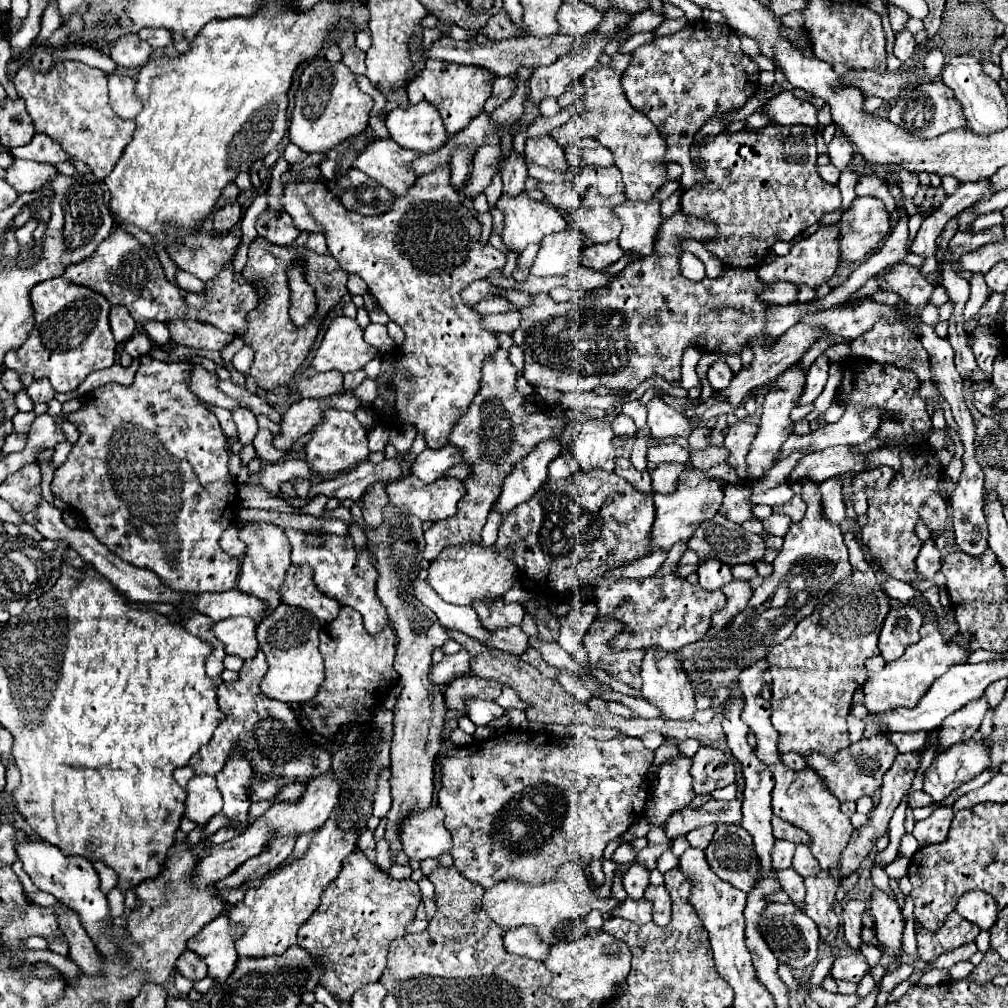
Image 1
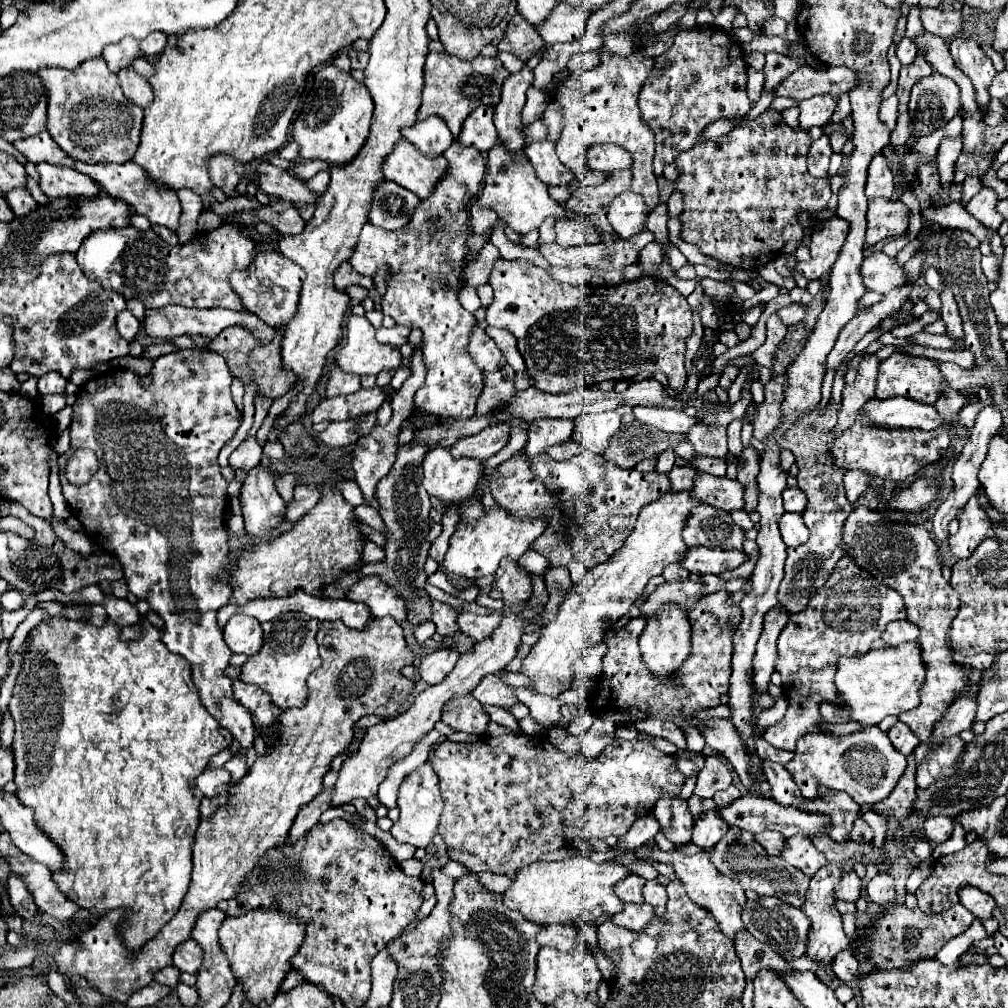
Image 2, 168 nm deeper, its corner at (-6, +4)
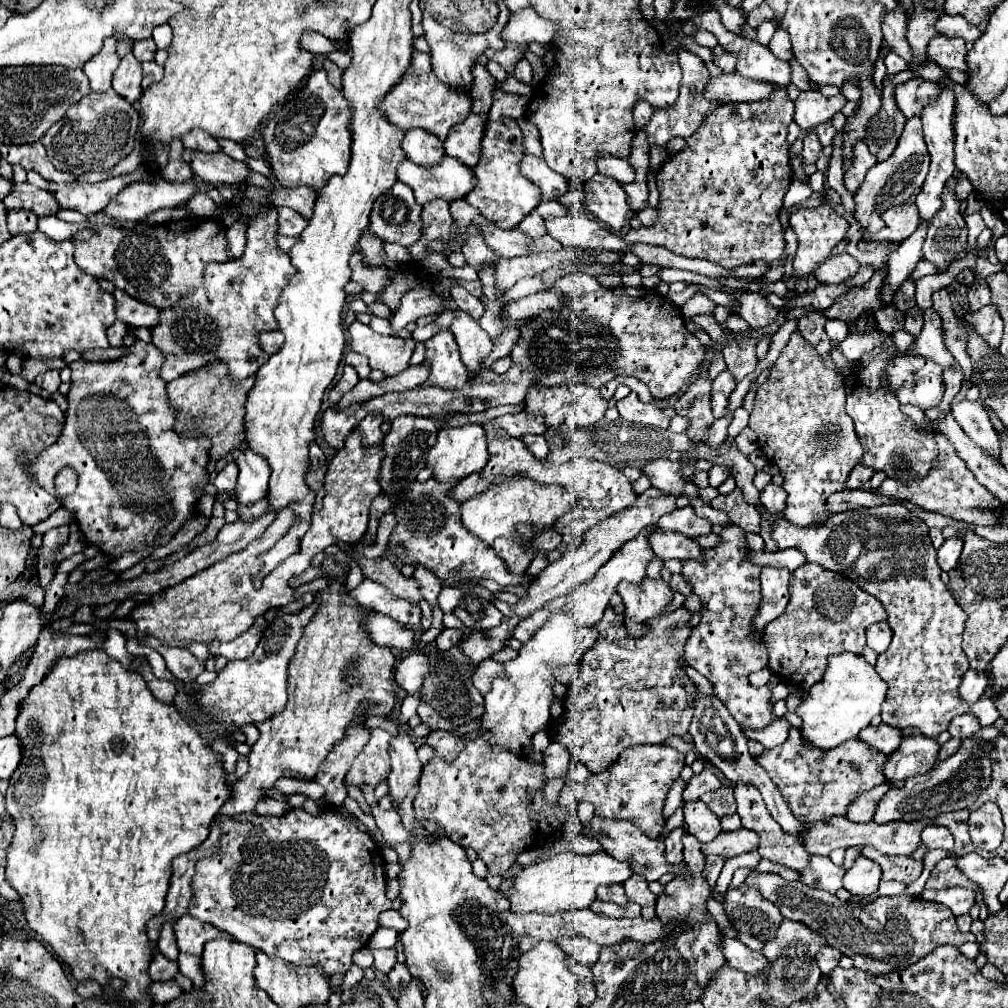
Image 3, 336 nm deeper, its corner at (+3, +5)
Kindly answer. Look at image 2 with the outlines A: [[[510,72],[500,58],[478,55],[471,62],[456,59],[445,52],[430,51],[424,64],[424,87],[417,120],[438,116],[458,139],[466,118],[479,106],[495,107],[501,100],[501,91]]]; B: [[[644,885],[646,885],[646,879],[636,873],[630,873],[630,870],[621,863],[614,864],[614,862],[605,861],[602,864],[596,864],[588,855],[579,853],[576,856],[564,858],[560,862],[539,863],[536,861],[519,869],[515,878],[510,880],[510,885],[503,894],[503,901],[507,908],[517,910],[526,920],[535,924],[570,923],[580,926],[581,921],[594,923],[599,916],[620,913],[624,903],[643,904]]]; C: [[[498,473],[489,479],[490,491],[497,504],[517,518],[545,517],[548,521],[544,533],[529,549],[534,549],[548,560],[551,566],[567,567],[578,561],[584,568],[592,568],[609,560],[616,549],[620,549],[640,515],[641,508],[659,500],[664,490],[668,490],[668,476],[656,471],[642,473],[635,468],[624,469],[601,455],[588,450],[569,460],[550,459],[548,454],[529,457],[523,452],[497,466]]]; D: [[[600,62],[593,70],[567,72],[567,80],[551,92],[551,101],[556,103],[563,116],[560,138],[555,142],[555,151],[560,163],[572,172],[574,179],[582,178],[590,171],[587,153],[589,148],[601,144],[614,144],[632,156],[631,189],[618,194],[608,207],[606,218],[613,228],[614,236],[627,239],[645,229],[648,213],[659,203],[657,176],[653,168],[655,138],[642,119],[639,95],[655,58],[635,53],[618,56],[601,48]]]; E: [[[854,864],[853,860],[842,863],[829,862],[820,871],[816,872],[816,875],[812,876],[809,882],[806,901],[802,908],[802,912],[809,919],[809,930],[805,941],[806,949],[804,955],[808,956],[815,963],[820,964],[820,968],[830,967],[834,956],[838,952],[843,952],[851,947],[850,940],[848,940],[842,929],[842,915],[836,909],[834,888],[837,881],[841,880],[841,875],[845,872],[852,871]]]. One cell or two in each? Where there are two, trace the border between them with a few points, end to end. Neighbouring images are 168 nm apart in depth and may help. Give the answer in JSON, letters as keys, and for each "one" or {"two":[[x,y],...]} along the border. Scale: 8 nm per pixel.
{"A":"one","B":{"two":[[630,875],[623,877],[612,888],[614,894],[623,903]]},"C":"one","D":{"two":[[631,188],[643,199],[647,213]]},"E":"one"}

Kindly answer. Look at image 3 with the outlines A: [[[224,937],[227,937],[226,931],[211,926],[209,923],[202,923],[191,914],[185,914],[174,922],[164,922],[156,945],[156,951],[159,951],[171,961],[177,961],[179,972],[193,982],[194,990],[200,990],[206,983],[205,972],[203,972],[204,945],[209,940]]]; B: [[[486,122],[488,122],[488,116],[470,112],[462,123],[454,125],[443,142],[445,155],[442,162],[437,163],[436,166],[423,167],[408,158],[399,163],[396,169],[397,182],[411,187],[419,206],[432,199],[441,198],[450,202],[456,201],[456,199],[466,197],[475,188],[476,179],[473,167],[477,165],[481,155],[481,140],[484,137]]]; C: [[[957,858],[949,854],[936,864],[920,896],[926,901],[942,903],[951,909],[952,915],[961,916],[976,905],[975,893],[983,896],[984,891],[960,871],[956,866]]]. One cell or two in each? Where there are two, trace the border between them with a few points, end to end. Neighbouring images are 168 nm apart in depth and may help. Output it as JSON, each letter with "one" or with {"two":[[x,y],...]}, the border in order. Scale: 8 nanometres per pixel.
{"A":{"two":[[174,922],[172,928],[178,948],[177,961]]},"B":{"two":[[445,155],[453,156],[472,167]]},"C":{"two":[[925,890],[940,890],[949,885],[956,885],[971,888],[975,892]]}}

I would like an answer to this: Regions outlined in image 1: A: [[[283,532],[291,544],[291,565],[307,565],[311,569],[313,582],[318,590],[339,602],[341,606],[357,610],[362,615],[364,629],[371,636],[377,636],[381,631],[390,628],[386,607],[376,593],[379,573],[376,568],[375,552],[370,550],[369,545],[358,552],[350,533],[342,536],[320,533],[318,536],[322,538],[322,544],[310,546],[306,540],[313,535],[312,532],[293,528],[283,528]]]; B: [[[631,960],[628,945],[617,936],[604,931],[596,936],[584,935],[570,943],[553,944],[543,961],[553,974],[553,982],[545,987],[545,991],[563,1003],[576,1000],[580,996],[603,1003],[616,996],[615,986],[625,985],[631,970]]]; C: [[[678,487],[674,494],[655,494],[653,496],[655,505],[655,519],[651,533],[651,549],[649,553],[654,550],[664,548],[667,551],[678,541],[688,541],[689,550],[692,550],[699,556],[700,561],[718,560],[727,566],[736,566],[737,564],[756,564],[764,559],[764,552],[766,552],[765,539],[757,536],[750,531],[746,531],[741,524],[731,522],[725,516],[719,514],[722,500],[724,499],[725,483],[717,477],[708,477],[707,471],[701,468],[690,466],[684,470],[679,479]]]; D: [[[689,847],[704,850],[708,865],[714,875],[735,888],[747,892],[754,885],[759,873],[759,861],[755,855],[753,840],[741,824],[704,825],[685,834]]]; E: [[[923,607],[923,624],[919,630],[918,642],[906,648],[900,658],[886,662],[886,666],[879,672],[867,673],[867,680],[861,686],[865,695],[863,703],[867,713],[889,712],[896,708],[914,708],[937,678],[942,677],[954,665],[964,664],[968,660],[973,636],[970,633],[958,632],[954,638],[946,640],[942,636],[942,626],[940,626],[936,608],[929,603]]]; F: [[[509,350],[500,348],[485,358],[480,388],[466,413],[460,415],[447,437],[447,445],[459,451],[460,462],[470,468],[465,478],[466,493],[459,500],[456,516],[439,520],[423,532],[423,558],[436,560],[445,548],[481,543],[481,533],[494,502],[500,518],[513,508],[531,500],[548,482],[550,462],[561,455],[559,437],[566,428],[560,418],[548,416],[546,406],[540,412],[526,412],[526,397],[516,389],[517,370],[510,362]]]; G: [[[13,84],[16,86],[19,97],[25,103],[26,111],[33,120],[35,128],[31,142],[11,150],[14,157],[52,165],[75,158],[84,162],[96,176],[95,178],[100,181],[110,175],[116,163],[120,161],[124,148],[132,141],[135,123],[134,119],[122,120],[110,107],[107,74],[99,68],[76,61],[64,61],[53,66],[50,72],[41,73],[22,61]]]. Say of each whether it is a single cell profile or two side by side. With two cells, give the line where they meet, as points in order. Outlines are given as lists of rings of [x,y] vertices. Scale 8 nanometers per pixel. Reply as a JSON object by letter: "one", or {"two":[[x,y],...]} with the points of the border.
{"A":"one","B":"one","C":{"two":[[718,513],[710,519],[703,521],[693,531],[688,541]]},"D":{"two":[[717,825],[709,843],[704,849]]},"E":"one","F":{"two":[[558,439],[545,440],[527,454],[504,478],[497,500]]},"G":{"two":[[35,133],[45,133],[71,157]]}}

